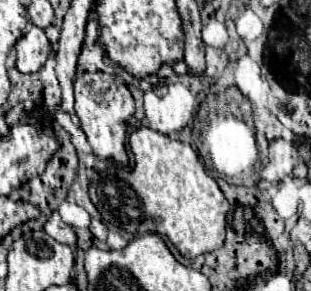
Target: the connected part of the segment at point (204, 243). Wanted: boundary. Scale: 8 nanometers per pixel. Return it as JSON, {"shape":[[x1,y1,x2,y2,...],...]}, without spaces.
{"shape":[[148,127,134,129,130,133,128,143,134,155,134,167,124,171,122,175,108,175,108,169,100,171,90,179,88,185,88,197,96,205,106,225,116,227,118,231,130,235,142,235,150,231,168,237,174,243,174,247,180,251,180,255,186,259,194,259,202,253,218,249,224,243,228,201,218,189,218,183,204,171,204,165,200,163,196,151,188,143,170,139,168,135,162,135]]}

